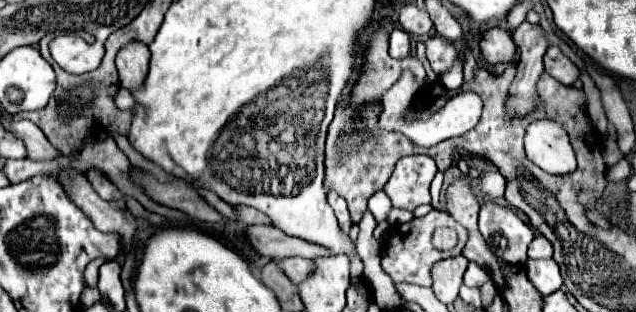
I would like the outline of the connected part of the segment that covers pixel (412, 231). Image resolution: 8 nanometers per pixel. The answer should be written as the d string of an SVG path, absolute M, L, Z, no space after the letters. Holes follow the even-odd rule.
M432 210L428 212L424 218L414 218L408 224L400 224L398 232L396 226L394 230L390 230L390 240L386 244L386 248L382 250L382 268L392 276L394 282L410 282L410 284L418 284L418 286L426 286L430 288L432 282L432 264L438 260L444 260L448 256L456 256L462 252L466 244L466 230L462 230L462 226L448 214L448 212L440 212L440 210ZM434 228L458 228L458 246L452 250L436 250L432 246L432 232Z

